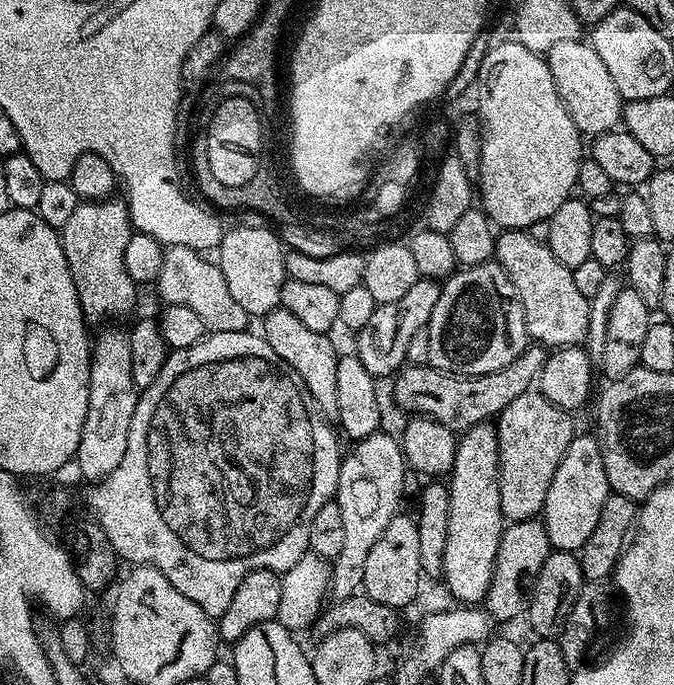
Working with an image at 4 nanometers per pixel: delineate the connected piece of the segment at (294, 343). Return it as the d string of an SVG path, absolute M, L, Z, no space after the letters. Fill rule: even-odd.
M276 308L273 312L263 317L262 335L264 340L306 382L306 390L310 390L310 398L318 402L320 411L329 418L335 418L338 414L338 362L340 356L336 348L332 345L332 336L319 332L318 330L309 330L309 328L296 317L290 314L290 310L285 308Z

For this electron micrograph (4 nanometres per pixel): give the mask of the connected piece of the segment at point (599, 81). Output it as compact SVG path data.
M583 39L558 42L558 46L554 46L546 53L546 59L560 101L566 106L574 126L581 134L595 138L603 132L613 131L621 123L626 102L618 94L614 78L610 78L602 58L598 58L591 43Z

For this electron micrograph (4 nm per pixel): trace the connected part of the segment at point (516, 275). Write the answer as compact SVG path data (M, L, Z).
M504 230L495 237L494 260L502 266L520 299L529 341L548 350L583 345L590 326L589 299L577 291L573 269L558 262L547 244L531 238L527 230Z

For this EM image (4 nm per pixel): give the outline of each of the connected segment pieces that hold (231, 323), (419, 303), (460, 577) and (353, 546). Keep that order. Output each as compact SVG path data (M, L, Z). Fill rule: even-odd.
M173 244L165 247L162 258L162 270L154 282L154 288L160 291L165 305L186 306L202 318L205 329L213 332L242 332L249 327L250 317L237 300L230 295L226 287L226 278L222 278L219 263L208 261L207 255L201 254L194 248Z
M421 278L414 282L414 286L410 286L405 296L398 298L398 302L376 305L374 314L366 321L366 326L362 326L354 336L354 355L360 359L362 366L366 366L366 370L370 370L372 376L391 377L405 367L408 359L406 350L414 339L415 332L428 327L430 314L434 314L434 306L438 306L440 289L441 285L437 281Z
M484 421L457 439L454 466L448 475L449 529L443 554L443 579L462 604L478 604L489 590L498 542L504 529L500 490L500 447L495 427Z
M385 431L368 435L367 438L357 441L352 448L341 459L334 497L344 525L344 543L330 568L329 587L333 601L350 598L361 591L367 555L399 511L404 472L406 473L403 448L394 436L391 437Z

